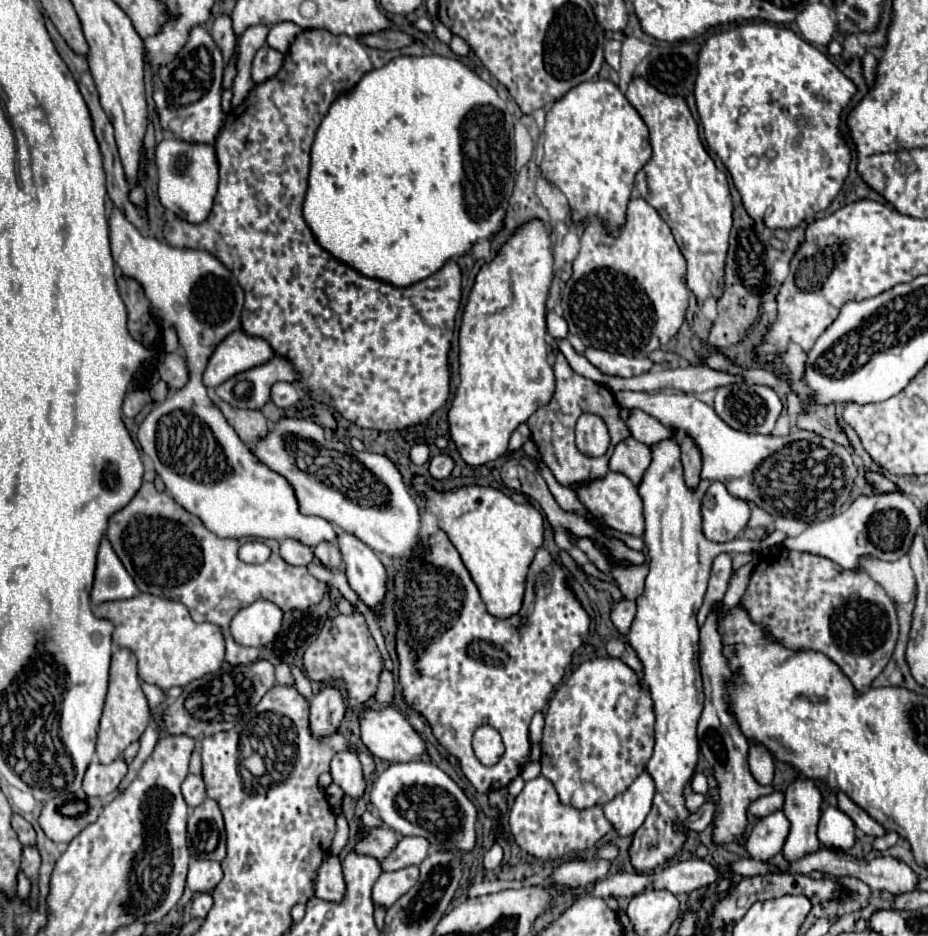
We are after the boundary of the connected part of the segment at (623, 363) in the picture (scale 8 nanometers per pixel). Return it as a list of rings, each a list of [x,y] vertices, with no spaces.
[[[586,348],[584,356],[598,368],[604,370],[604,374],[612,376],[640,376],[646,374],[654,368],[654,362],[650,358],[634,358],[634,356],[624,356],[624,354],[612,354],[596,348]]]

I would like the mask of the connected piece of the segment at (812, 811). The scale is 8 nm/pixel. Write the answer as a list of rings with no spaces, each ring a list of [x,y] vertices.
[[[798,776],[786,788],[784,796],[784,814],[792,824],[784,844],[784,856],[788,862],[794,862],[796,858],[802,858],[804,854],[816,852],[820,848],[816,826],[820,818],[822,794],[814,780]]]

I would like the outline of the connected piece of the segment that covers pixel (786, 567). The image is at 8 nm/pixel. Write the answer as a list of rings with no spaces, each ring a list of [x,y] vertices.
[[[782,546],[758,560],[740,608],[784,648],[826,654],[850,678],[856,692],[866,692],[886,668],[898,638],[896,606],[866,572],[850,572],[828,558]]]

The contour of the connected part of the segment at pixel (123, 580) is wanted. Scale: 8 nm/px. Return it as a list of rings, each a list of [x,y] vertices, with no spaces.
[[[102,538],[92,586],[92,602],[100,604],[108,600],[124,600],[138,594],[140,590],[136,588],[132,576],[124,570],[122,562],[114,554],[108,538]]]

